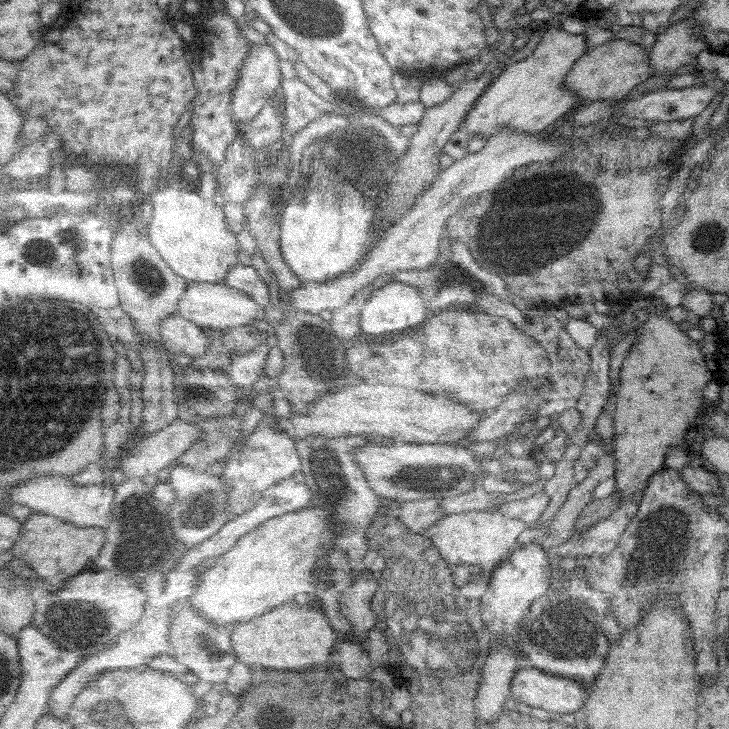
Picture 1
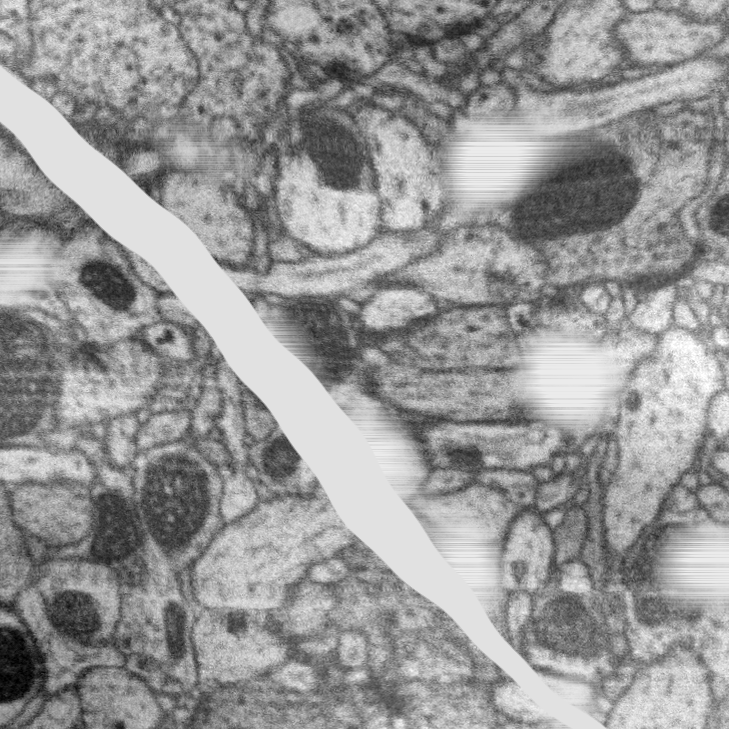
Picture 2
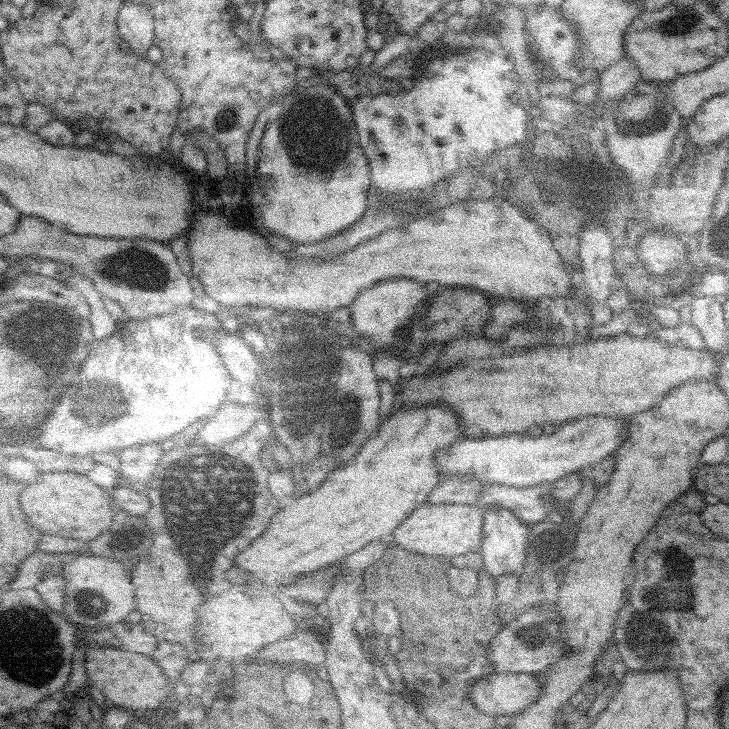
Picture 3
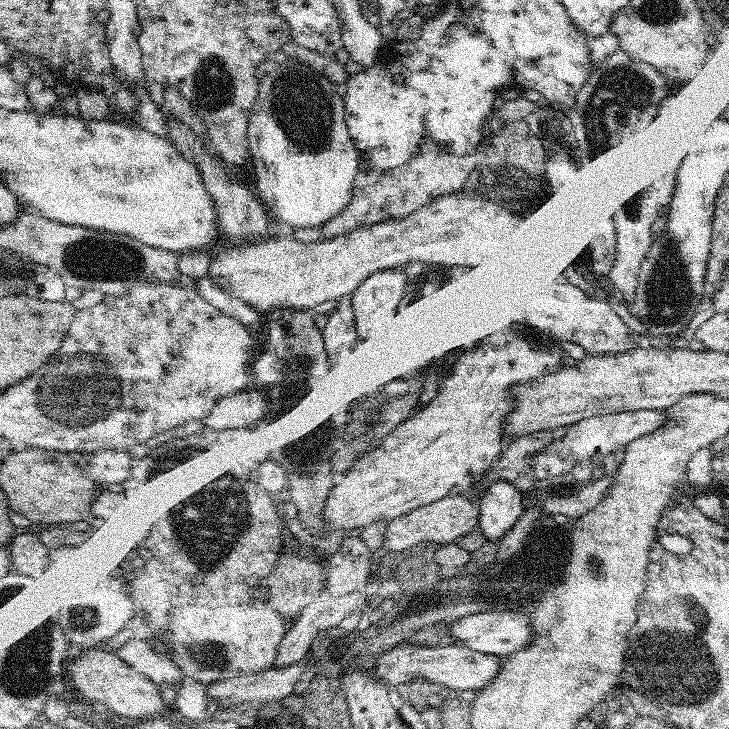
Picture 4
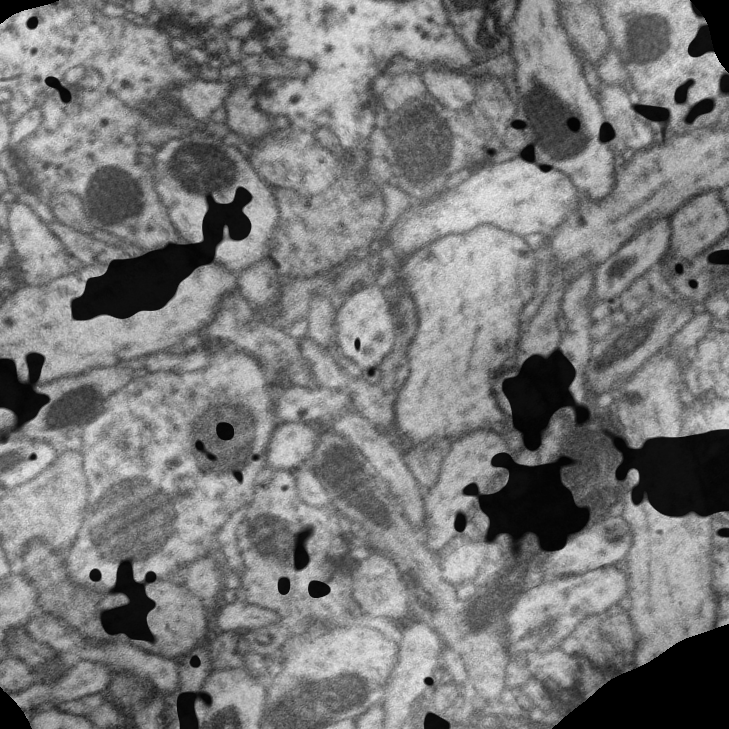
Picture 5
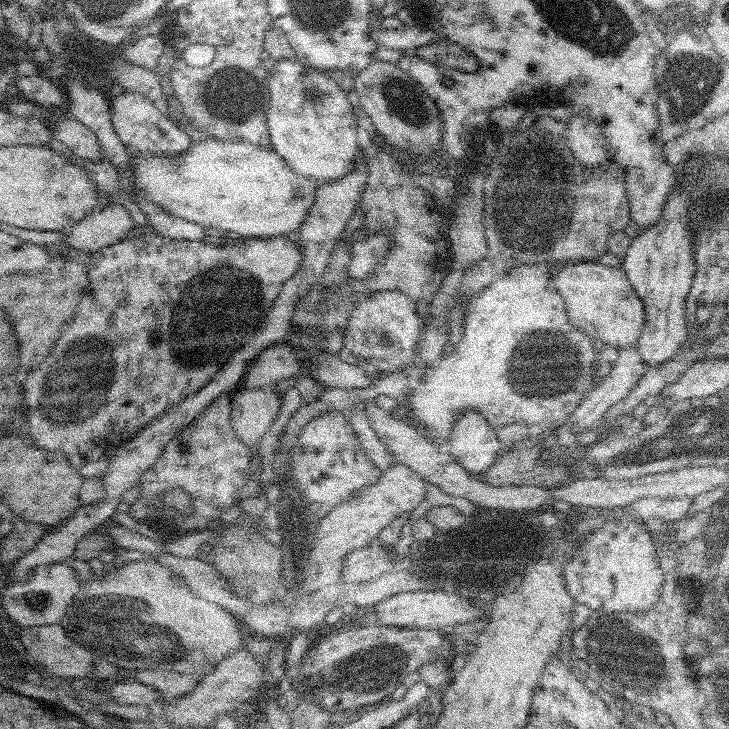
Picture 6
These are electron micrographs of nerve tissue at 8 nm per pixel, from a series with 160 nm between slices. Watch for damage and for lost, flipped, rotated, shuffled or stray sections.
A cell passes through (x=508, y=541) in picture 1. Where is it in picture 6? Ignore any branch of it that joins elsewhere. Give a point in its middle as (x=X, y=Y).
(x=358, y=523)

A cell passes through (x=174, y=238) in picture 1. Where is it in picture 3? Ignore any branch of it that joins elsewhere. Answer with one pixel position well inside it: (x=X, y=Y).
(x=496, y=245)

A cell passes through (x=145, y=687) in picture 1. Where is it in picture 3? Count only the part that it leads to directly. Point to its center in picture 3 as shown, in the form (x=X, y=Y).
(x=131, y=681)

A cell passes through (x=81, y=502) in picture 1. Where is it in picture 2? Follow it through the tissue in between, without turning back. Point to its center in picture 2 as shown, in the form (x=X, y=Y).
(x=13, y=466)

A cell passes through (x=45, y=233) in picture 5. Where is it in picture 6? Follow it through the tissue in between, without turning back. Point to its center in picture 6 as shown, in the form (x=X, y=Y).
(x=144, y=130)

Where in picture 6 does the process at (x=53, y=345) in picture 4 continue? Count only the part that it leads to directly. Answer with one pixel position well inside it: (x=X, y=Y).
(x=43, y=305)

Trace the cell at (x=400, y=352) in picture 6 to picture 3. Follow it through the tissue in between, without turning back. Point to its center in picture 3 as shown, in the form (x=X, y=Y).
(x=380, y=313)

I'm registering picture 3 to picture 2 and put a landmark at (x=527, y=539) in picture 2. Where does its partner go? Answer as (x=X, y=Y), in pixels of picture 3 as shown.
(x=512, y=556)

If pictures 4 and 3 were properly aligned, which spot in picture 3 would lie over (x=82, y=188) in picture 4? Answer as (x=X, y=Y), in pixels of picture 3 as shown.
(x=98, y=202)

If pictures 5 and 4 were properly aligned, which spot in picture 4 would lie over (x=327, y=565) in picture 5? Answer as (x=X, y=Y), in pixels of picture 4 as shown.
(x=243, y=539)

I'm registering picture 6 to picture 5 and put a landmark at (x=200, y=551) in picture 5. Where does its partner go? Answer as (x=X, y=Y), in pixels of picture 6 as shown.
(x=114, y=456)

